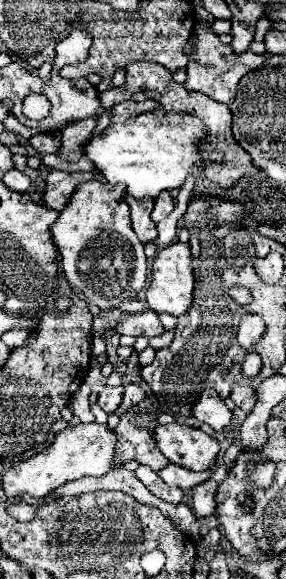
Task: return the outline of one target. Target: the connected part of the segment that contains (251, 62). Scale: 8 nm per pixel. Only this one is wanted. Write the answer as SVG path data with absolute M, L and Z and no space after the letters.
M198 21L198 25L196 25L196 43L194 43L194 51L190 53L190 63L186 67L188 79L186 79L184 87L188 91L204 93L206 97L210 97L218 103L230 105L234 95L236 95L236 85L242 79L242 75L246 75L248 71L260 67L266 57L268 57L268 53L266 55L254 55L252 51L244 51L240 57L236 57L232 47L224 45L218 39L218 35L208 27L206 21Z

